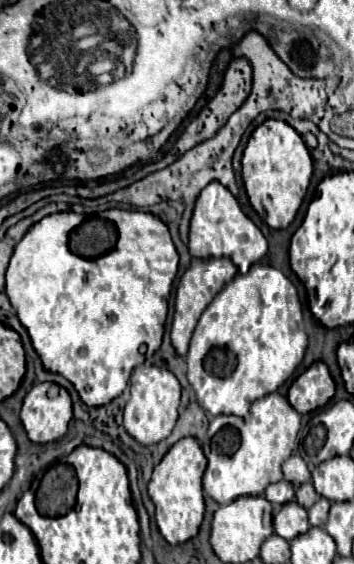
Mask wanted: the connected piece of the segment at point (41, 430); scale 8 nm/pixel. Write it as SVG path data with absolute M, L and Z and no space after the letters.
M35 383L25 395L21 421L33 443L51 443L63 437L71 417L71 395L57 383Z

